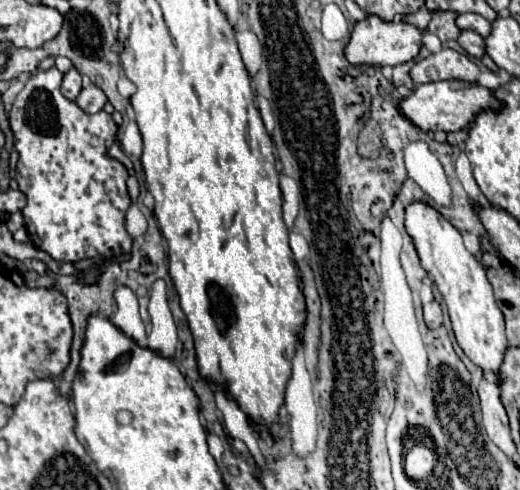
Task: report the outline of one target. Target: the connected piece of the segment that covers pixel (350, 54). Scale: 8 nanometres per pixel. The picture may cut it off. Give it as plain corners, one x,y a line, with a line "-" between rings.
368,16
362,22
354,24
354,30
350,34
350,40
344,48
344,56
354,66
398,66
418,56
420,52
420,38
422,32
414,28
412,24
406,24
402,20
396,22
382,22
378,16

